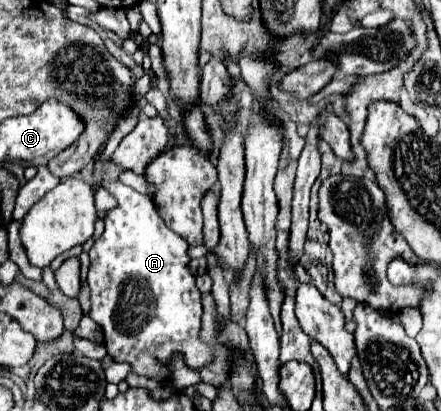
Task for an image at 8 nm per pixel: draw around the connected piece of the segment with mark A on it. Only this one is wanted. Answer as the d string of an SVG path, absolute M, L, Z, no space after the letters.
M111 182L105 184L109 188L119 206L115 210L109 210L105 218L105 232L95 240L93 248L89 250L89 274L87 282L91 288L91 310L89 318L101 328L103 332L103 346L107 348L107 354L115 362L127 362L131 364L131 372L165 382L171 378L169 364L175 354L183 356L183 362L191 370L201 370L213 362L213 350L207 346L201 338L201 292L197 290L195 276L191 274L189 262L189 242L171 232L165 224L163 218L155 212L151 200L137 190L121 184L121 182Z

